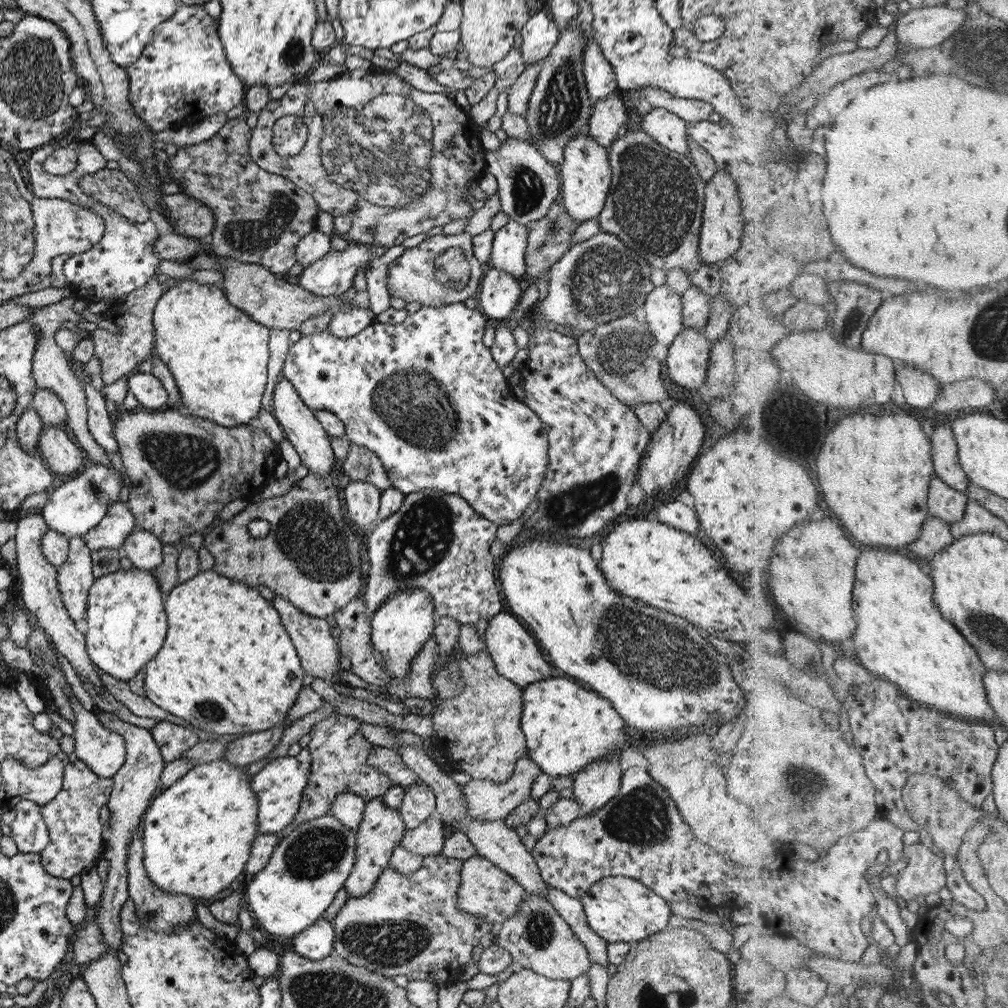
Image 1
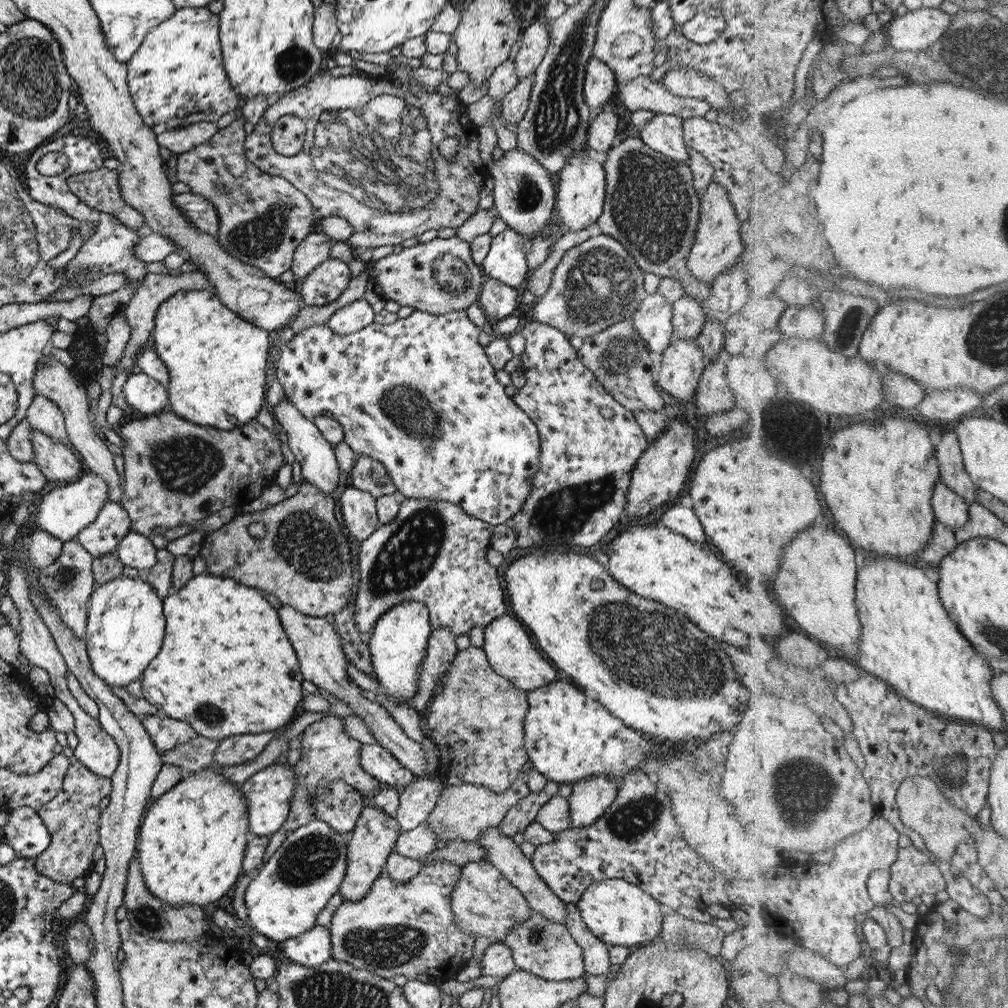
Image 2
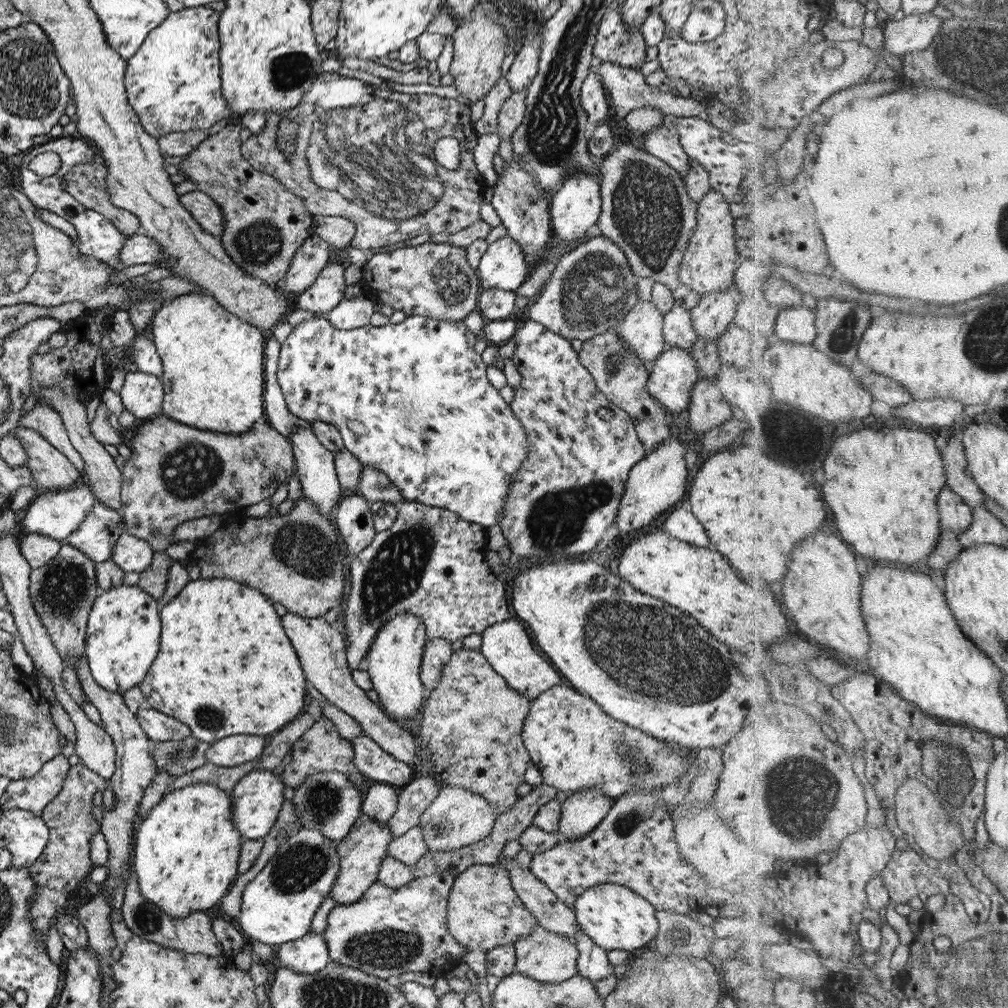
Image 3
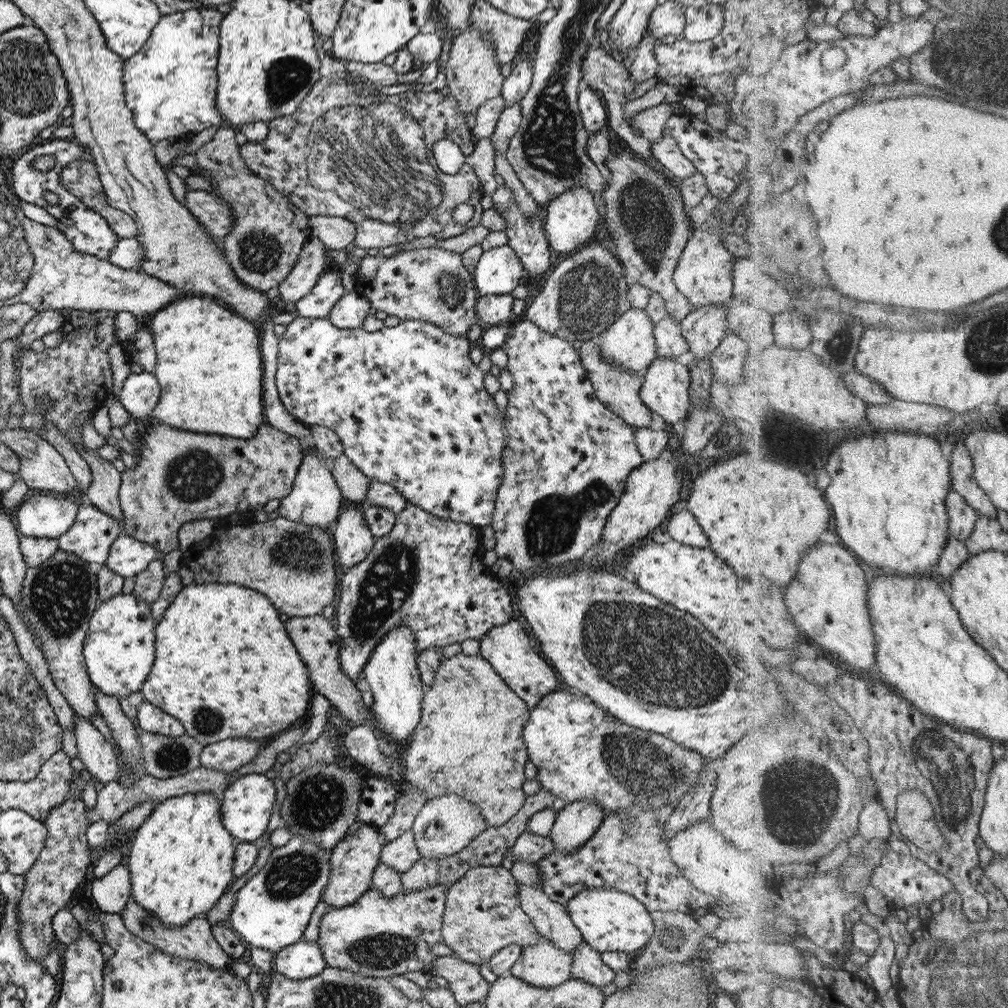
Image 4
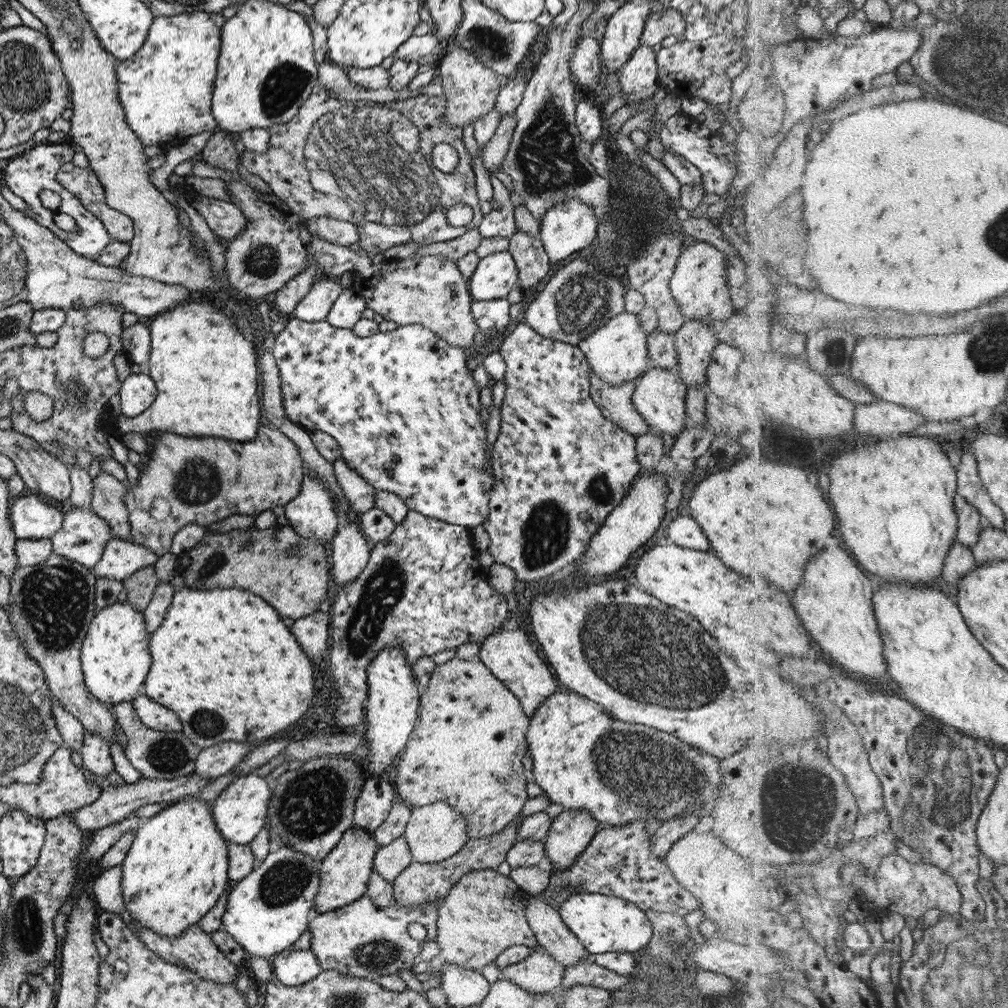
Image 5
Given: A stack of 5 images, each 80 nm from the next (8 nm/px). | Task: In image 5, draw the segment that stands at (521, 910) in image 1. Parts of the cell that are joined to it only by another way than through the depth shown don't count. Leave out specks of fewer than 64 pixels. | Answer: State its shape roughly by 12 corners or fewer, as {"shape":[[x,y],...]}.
{"shape":[[535,946],[500,978],[525,992],[560,986],[564,969]]}

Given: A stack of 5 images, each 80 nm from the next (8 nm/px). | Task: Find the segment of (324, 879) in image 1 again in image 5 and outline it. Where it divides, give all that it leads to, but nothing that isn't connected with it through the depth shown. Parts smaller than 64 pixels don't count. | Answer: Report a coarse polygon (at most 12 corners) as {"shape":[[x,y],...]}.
{"shape":[[268,853],[227,891],[223,928],[251,957],[307,928],[319,859]]}

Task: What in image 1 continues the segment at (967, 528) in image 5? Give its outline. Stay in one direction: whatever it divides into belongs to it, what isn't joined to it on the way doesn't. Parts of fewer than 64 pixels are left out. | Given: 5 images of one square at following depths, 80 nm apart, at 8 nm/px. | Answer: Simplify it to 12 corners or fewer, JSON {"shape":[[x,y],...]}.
{"shape":[[931,479],[931,515],[952,525],[965,514],[967,493]]}

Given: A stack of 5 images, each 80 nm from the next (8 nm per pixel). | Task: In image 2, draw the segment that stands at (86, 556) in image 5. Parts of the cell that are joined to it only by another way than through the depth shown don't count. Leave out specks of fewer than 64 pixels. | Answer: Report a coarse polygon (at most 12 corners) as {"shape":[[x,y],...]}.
{"shape":[[107,501],[75,538],[91,557],[111,554],[130,531],[117,502]]}

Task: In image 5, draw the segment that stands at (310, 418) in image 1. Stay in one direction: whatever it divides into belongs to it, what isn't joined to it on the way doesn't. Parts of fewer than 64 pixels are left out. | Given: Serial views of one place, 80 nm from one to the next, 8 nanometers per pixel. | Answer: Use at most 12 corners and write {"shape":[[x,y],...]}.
{"shape":[[302,476],[284,517],[300,537],[327,547],[337,529],[328,488]]}

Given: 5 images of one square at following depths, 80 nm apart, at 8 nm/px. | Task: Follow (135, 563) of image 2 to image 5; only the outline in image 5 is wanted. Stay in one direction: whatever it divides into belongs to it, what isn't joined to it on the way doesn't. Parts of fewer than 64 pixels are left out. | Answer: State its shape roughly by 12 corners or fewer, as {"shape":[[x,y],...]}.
{"shape":[[112,539],[93,576],[123,582],[157,558],[143,545]]}

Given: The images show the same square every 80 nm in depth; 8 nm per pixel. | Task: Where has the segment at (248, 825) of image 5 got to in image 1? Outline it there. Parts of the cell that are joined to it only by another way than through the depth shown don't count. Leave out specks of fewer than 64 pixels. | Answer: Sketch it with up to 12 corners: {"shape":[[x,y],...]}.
{"shape":[[310,754],[267,761],[250,777],[258,834],[293,821]]}

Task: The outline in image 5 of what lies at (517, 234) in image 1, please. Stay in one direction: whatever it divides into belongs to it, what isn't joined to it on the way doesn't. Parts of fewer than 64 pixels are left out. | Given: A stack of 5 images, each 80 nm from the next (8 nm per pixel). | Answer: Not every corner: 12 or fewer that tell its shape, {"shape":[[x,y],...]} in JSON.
{"shape":[[508,250],[478,259],[473,301],[505,298],[517,281]]}

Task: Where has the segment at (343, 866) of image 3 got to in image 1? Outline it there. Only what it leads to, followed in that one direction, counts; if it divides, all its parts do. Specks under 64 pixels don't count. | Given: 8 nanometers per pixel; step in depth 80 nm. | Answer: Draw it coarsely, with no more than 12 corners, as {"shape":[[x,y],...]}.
{"shape":[[366,800],[349,897],[371,890],[406,832],[398,809]]}

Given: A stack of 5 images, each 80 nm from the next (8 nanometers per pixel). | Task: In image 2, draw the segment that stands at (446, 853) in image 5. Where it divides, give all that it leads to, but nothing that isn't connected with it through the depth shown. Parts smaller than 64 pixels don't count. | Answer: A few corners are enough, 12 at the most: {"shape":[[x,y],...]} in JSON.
{"shape":[[528,760],[503,792],[441,789],[425,822],[436,848],[475,841],[530,792]]}

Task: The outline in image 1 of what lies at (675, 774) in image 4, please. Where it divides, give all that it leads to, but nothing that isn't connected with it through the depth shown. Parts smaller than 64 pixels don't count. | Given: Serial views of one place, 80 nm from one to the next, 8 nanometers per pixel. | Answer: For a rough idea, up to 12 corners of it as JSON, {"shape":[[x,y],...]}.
{"shape":[[571,678],[522,688],[525,756],[550,778],[630,746]]}

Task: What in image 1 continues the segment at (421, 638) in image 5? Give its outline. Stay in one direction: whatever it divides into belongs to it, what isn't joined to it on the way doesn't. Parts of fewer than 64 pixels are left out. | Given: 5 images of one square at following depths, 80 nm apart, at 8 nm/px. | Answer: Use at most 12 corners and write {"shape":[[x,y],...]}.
{"shape":[[406,494],[363,546],[363,608],[423,590],[435,619],[501,612],[495,523]]}

